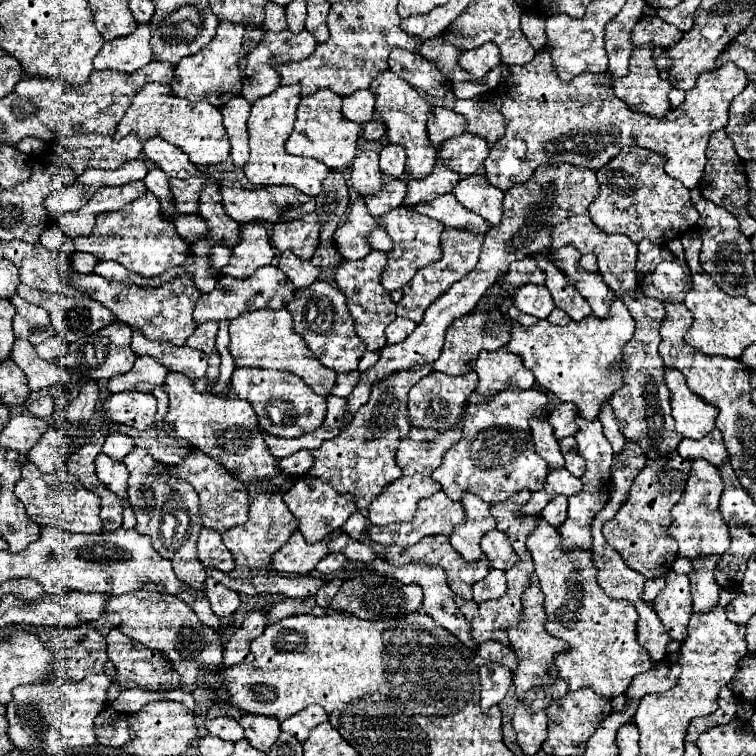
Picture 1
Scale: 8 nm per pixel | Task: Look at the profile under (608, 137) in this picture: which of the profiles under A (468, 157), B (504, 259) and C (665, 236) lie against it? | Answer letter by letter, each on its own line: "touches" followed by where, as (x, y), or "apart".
A: touches (488, 155)
B: touches (551, 163)
C: touches (652, 151)

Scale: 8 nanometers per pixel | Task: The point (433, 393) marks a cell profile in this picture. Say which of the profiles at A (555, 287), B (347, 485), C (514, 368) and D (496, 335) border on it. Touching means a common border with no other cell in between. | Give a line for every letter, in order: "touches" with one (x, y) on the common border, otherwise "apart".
A: apart
B: touches (408, 394)
C: touches (477, 379)
D: touches (452, 375)

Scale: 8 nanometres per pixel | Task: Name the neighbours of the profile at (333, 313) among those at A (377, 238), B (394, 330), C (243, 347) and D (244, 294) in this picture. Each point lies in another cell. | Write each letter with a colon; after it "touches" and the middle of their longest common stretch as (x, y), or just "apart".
A: apart
B: apart
C: touches (308, 345)
D: touches (292, 298)

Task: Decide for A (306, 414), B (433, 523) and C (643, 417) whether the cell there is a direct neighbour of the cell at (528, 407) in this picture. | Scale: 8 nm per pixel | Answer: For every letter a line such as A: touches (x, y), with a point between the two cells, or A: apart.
A: apart
B: touches (449, 497)
C: apart

